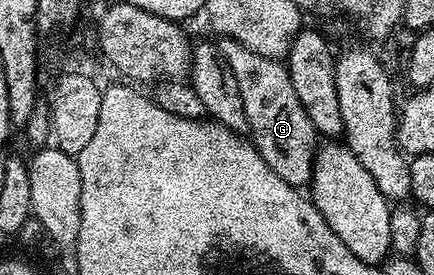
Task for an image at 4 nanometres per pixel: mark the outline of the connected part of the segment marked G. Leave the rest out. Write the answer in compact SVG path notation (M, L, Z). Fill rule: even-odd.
M222 39L217 46L232 75L236 75L236 87L240 87L240 95L244 98L244 111L248 115L249 136L254 148L264 163L284 179L284 183L295 187L309 186L314 176L316 134L312 119L308 119L308 111L304 111L292 88L292 79L285 64L281 60L258 55L238 41Z

